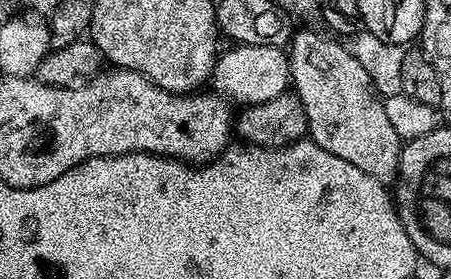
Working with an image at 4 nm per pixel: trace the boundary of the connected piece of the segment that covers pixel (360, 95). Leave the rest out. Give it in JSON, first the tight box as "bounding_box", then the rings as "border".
{"bounding_box":[287,29,403,184],"border":[[[298,29],[287,50],[291,86],[297,99],[303,104],[303,112],[307,112],[308,137],[315,144],[319,144],[319,148],[330,150],[332,154],[339,156],[339,160],[347,160],[347,164],[355,164],[355,168],[367,172],[382,184],[396,183],[397,169],[401,163],[403,139],[399,136],[399,132],[395,132],[391,120],[387,120],[383,98],[373,86],[372,80],[366,69],[363,68],[363,64],[360,63],[358,55],[354,51],[352,54],[341,43],[344,41],[336,40],[328,33],[325,34],[320,34],[317,30]]]}

